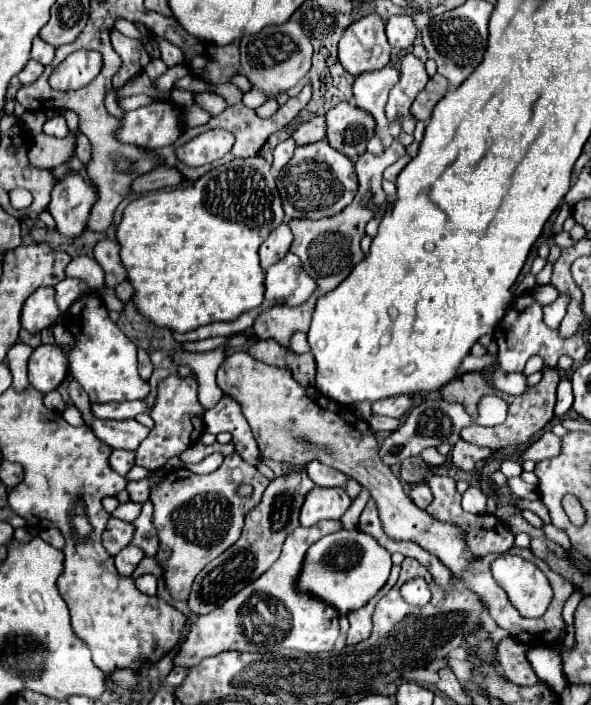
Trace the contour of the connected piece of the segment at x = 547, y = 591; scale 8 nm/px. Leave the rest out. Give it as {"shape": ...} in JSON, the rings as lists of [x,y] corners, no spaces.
{"shape":[[[501,555],[491,563],[491,575],[495,577],[495,583],[507,593],[509,601],[523,617],[541,617],[547,611],[553,593],[547,577],[541,573],[541,569],[535,563],[525,561],[519,555]]]}

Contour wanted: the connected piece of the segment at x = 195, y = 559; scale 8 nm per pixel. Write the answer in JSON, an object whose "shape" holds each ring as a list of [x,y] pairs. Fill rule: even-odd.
{"shape":[[[233,453],[227,455],[221,467],[209,475],[173,469],[165,475],[163,483],[151,489],[149,499],[155,505],[153,523],[161,539],[157,561],[163,567],[167,589],[175,599],[187,599],[197,573],[237,541],[243,529],[245,513],[259,503],[267,485],[269,479],[265,475],[251,465],[245,465],[245,461]],[[241,485],[251,485],[253,493],[249,497],[239,495]]]}

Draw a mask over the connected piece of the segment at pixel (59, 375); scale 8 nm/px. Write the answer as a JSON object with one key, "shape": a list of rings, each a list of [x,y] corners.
{"shape":[[[39,345],[29,357],[29,383],[41,393],[55,391],[67,375],[67,355],[59,345]]]}

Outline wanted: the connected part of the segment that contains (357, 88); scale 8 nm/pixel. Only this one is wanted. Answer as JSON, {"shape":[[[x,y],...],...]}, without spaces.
{"shape":[[[383,67],[377,71],[369,71],[369,73],[361,73],[355,77],[353,81],[353,97],[355,97],[355,105],[363,111],[367,111],[375,123],[377,123],[377,131],[381,131],[381,135],[377,135],[381,139],[381,143],[387,147],[393,139],[389,135],[387,129],[387,117],[383,113],[385,101],[389,91],[393,89],[393,85],[397,83],[397,69],[393,67]]]}

